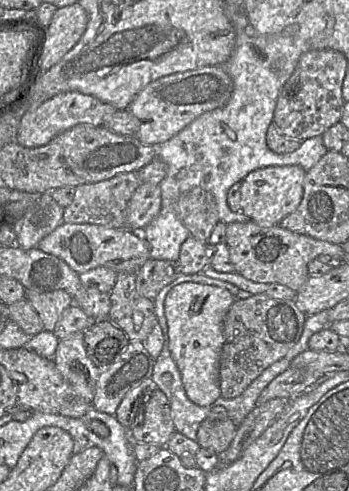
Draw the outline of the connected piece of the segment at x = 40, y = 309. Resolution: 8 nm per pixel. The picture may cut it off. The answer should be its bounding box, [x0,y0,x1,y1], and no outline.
[25,289,73,331]

